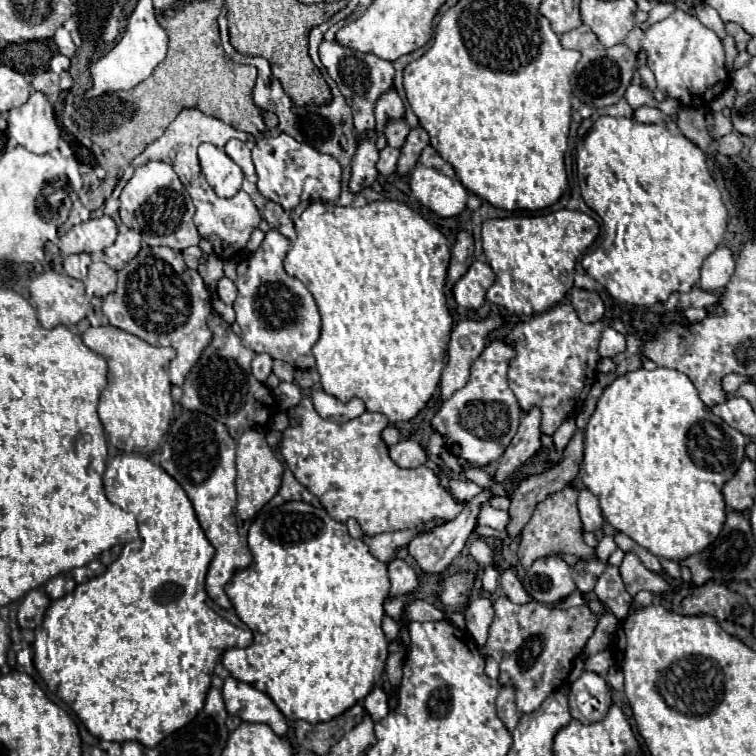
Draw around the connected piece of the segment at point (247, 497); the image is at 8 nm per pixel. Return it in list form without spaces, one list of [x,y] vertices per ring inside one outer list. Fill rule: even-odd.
[[[248,430],[240,436],[238,448],[236,448],[236,468],[238,468],[238,478],[236,478],[236,490],[238,490],[238,506],[236,506],[236,516],[240,520],[252,518],[280,488],[282,482],[282,464],[268,446],[264,434],[256,430]]]

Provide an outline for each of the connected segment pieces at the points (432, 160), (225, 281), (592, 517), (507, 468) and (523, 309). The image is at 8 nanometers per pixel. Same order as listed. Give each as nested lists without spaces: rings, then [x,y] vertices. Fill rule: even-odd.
[[[426,146],[426,148],[422,150],[422,154],[420,154],[420,160],[418,160],[418,162],[420,162],[420,164],[424,164],[424,166],[432,166],[432,168],[440,170],[442,174],[450,176],[450,178],[454,178],[454,176],[456,176],[454,168],[452,168],[448,162],[444,162],[444,160],[440,158],[440,154],[438,154],[432,146]]]
[[[226,276],[220,278],[220,282],[218,282],[218,296],[220,296],[220,300],[224,304],[232,304],[236,300],[236,286],[234,286],[234,282],[230,278],[226,278]]]
[[[580,490],[578,496],[578,508],[580,508],[580,518],[584,524],[586,532],[598,532],[602,528],[602,510],[598,506],[598,498],[590,490]]]
[[[532,408],[522,416],[520,428],[516,436],[512,438],[512,444],[502,454],[500,466],[492,480],[496,484],[502,484],[508,476],[512,476],[530,456],[534,456],[540,448],[540,410]]]
[[[578,210],[486,220],[482,224],[482,244],[486,260],[496,274],[494,286],[486,292],[486,300],[518,316],[540,314],[558,304],[574,286],[576,260],[594,244],[598,232],[598,222]]]

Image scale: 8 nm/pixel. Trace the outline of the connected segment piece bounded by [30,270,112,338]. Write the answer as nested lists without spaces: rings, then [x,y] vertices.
[[[44,272],[40,274],[38,278],[34,278],[30,282],[30,302],[36,306],[36,312],[38,312],[38,320],[44,328],[54,328],[58,324],[64,324],[64,326],[74,326],[74,324],[87,324],[83,332],[78,333],[82,338],[82,334],[88,330],[88,328],[98,328],[98,326],[112,326],[110,325],[110,320],[108,316],[102,312],[102,304],[104,303],[104,298],[97,296],[88,296],[86,294],[86,286],[84,286],[84,280],[78,280],[78,278],[70,278],[66,274],[58,274],[58,272]]]

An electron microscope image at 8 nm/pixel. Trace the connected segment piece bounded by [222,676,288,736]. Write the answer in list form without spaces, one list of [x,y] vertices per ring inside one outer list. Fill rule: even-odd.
[[[228,676],[224,680],[222,696],[224,696],[228,714],[240,716],[244,722],[264,722],[278,736],[286,736],[286,732],[288,732],[286,718],[276,708],[276,704],[270,700],[268,694]]]

